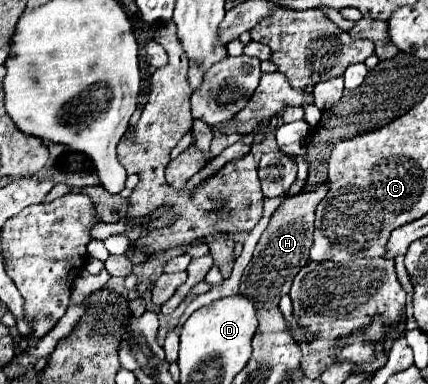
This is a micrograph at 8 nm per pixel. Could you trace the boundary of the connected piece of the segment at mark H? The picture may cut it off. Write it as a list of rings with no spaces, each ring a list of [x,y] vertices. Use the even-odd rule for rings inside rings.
[[[327,184],[311,192],[299,192],[295,196],[287,196],[271,216],[267,230],[257,242],[253,260],[249,262],[241,278],[241,294],[247,296],[257,308],[277,306],[281,296],[289,294],[291,282],[297,276],[297,272],[309,262],[309,248],[313,244],[315,208],[325,198],[325,194],[327,194]]]

